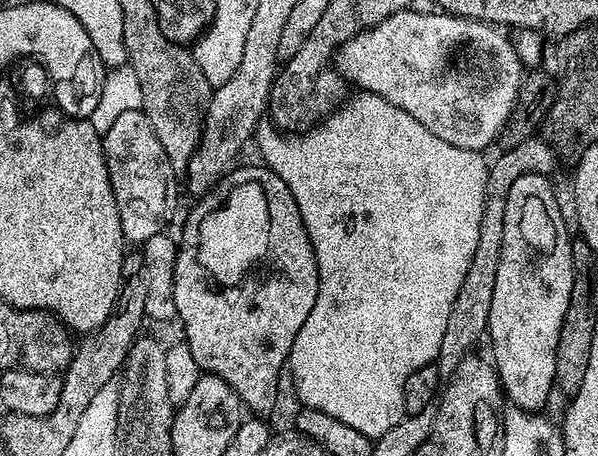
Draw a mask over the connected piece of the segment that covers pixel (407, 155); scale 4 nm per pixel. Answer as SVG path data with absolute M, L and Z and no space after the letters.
M366 93L356 94L355 103L352 101L344 102L335 108L322 123L316 123L309 131L294 134L288 137L286 134L280 133L278 130L270 129L262 132L263 139L258 140L257 147L267 151L267 159L272 159L273 163L284 174L284 180L291 183L292 189L297 189L301 197L301 209L305 213L307 219L305 229L311 235L311 244L313 245L313 253L318 259L319 264L319 288L317 289L317 301L313 305L313 313L309 313L309 318L305 320L305 325L301 325L301 333L297 333L297 337L293 341L293 349L291 350L291 358L289 360L289 375L291 371L291 379L295 382L295 391L299 394L299 403L310 405L313 409L321 409L328 411L333 417L337 417L341 421L345 421L345 425L353 425L357 429L357 433L365 433L372 437L378 437L387 433L391 426L397 426L401 420L401 396L403 394L403 386L405 381L417 369L421 369L426 363L435 363L438 357L438 347L441 345L441 339L444 336L446 326L448 324L450 310L453 309L453 301L457 297L458 289L461 288L465 281L465 273L468 272L470 261L473 259L474 250L477 248L478 230L481 226L482 207L486 195L486 179L488 173L488 160L483 160L484 156L477 151L469 149L457 149L457 145L449 145L449 141L441 141L441 137L433 137L433 133L429 133L429 129L425 129L425 125L421 125L421 121L417 121L413 117L409 117L409 113L405 113L405 109L397 109L397 105L389 105L381 97L376 95L368 95Z

